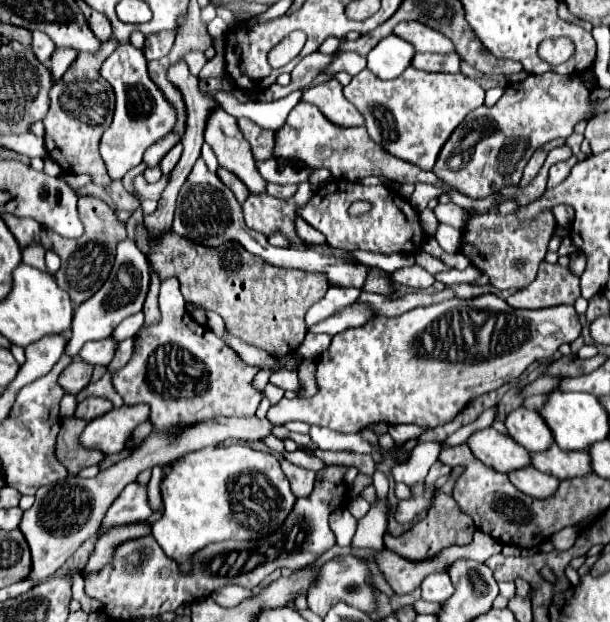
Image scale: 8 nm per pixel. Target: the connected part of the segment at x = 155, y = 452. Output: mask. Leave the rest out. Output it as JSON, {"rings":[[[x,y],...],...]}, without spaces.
{"rings":[[[257,416],[251,418],[213,418],[203,420],[195,424],[177,424],[167,430],[153,430],[139,448],[135,448],[127,458],[115,462],[107,470],[101,470],[95,478],[81,478],[81,476],[67,476],[63,480],[57,480],[53,484],[41,486],[35,494],[35,504],[23,514],[21,520],[21,532],[27,538],[27,544],[31,548],[31,572],[27,580],[41,582],[49,578],[55,570],[59,570],[69,556],[87,540],[91,538],[97,528],[101,526],[101,520],[113,500],[121,494],[121,490],[137,478],[139,472],[153,468],[153,466],[167,466],[169,462],[177,460],[177,456],[183,456],[191,450],[201,450],[205,446],[217,446],[227,438],[239,438],[239,440],[261,440],[263,436],[271,434],[273,424],[269,420],[261,420]]]}

